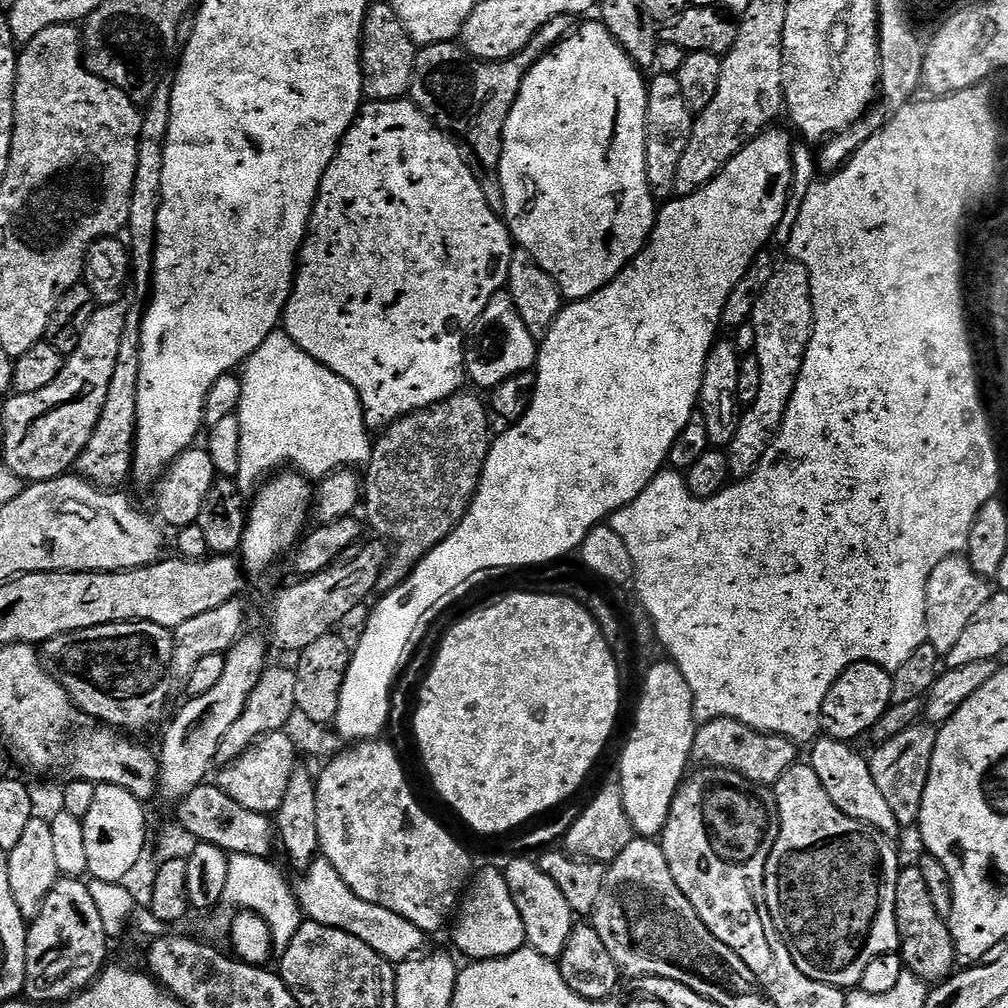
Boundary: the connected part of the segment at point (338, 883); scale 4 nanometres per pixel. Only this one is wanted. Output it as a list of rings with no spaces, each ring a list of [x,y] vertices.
[[[318,858],[301,876],[304,877],[300,885],[295,885],[294,891],[300,901],[301,913],[311,923],[325,924],[346,934],[354,934],[354,938],[362,938],[370,950],[382,954],[382,958],[392,961],[396,966],[425,951],[426,934],[421,928],[414,926],[414,922],[406,922],[406,918],[402,918],[402,914],[394,914],[394,910],[386,910],[358,898],[358,894],[354,894],[354,890],[342,882],[338,870],[334,870],[328,860]]]

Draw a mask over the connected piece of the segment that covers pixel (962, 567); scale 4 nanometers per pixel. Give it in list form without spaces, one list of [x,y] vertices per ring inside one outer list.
[[[967,555],[948,556],[930,574],[926,582],[926,634],[928,643],[941,654],[947,654],[958,642],[958,637],[970,626],[970,618],[978,614],[979,608],[990,598],[993,585],[970,566]]]

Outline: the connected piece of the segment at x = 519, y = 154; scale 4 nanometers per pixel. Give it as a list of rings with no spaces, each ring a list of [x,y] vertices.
[[[599,22],[593,24],[579,25],[578,30],[573,31],[571,36],[567,36],[561,44],[556,45],[552,51],[547,52],[538,63],[532,67],[526,74],[526,78],[520,87],[518,98],[514,102],[514,106],[510,110],[510,114],[506,118],[506,126],[504,127],[504,141],[502,142],[502,154],[500,155],[500,185],[502,186],[502,194],[504,195],[504,211],[502,219],[508,225],[508,231],[512,233],[512,239],[523,251],[530,254],[530,258],[534,258],[534,262],[538,262],[538,266],[542,266],[542,270],[546,270],[546,274],[550,274],[550,278],[554,278],[554,282],[558,286],[561,297],[565,301],[585,300],[590,298],[590,294],[594,294],[598,290],[602,290],[608,285],[619,272],[629,264],[635,256],[638,255],[648,242],[648,237],[652,235],[652,227],[656,225],[656,213],[658,211],[657,201],[652,198],[652,191],[648,185],[646,178],[646,106],[648,105],[648,84],[646,83],[645,73],[637,68],[633,60],[622,50],[622,46],[618,46],[618,42],[608,33],[606,26]]]

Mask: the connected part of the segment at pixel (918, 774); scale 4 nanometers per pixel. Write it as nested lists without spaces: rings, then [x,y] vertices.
[[[927,722],[910,726],[910,730],[902,730],[902,734],[898,734],[894,738],[890,738],[886,743],[879,745],[875,749],[877,752],[871,753],[868,761],[878,791],[886,798],[886,803],[890,805],[890,811],[894,813],[894,818],[898,818],[901,829],[908,830],[911,824],[913,827],[920,823],[922,794],[926,794],[926,782],[930,778],[930,762],[934,758],[936,733],[937,729]]]

